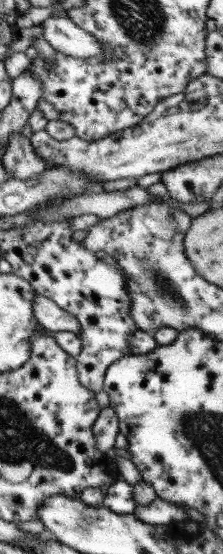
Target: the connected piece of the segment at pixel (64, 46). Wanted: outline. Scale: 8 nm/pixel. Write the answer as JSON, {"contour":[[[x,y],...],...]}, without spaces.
{"contour":[[[50,16],[42,23],[43,38],[52,45],[56,52],[76,58],[91,58],[102,53],[102,43],[90,32],[78,27],[68,17]]]}

